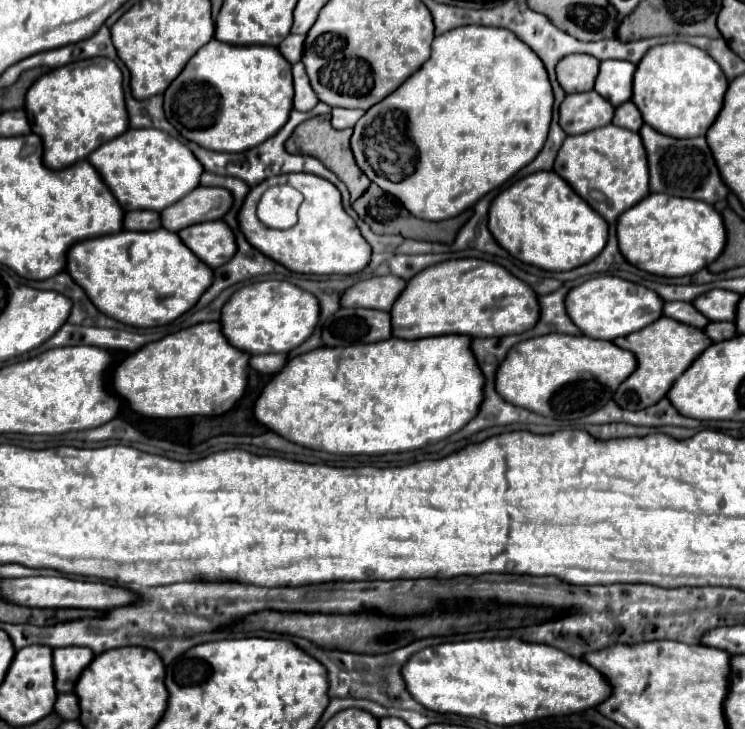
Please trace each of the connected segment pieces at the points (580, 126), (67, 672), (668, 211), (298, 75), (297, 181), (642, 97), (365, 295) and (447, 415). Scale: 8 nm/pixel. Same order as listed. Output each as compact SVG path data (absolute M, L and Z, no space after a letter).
M598 92L568 94L560 106L560 126L566 134L584 134L608 126L614 118L614 106Z
M68 646L54 648L54 674L56 674L56 690L72 692L80 672L92 662L94 652L90 648Z
M648 194L636 208L620 216L618 246L624 258L640 270L656 276L690 276L710 266L726 246L722 214L706 202L676 198L668 194Z
M302 62L294 64L292 74L294 74L294 92L296 92L294 94L294 108L300 110L300 112L308 112L320 100L318 100L316 92L312 92L312 86L310 86L310 80L306 76L306 70L304 70L304 64Z
M288 174L286 184L294 186L304 196L304 202L300 206L300 220L296 226L292 226L288 230L274 230L274 228L264 226L256 218L256 204L260 200L260 196L264 194L264 190L268 190L276 184L278 184L278 176L272 176L272 178L264 180L264 184L254 186L248 192L244 206L240 210L238 220L240 220L242 232L254 248L260 248L260 252L264 252L266 256L272 256L272 260L276 260L278 264L286 266L292 272L300 272L300 274L348 276L348 274L356 274L356 272L364 270L370 264L370 256L372 256L370 244L360 234L352 216L348 216L346 210L342 208L342 198L340 198L340 192L336 190L336 186L324 178L318 178L312 174Z
M670 42L650 48L644 60L640 60L634 74L632 100L642 112L644 122L656 128L660 134L692 138L704 136L714 124L718 112L722 110L726 90L728 80L716 60L692 44Z
M374 276L356 282L342 294L344 308L380 308L390 312L404 292L406 282L398 276Z
M432 336L432 338L420 338L420 340L400 340L400 338L388 338L386 342L374 342L374 344L356 344L346 348L316 348L312 352L306 352L302 356L290 358L284 366L284 372L278 372L262 390L260 398L254 404L254 416L258 422L262 422L266 428L274 430L276 434L282 434L286 440L296 442L300 446L312 448L312 450L324 450L330 454L386 454L386 452L406 452L424 448L428 444L440 442L458 430L462 430L478 412L480 404L484 402L484 374L480 372L476 364L476 356L472 356L472 338L470 336Z

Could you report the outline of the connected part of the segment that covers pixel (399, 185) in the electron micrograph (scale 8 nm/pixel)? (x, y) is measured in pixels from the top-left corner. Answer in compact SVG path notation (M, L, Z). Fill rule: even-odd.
M460 26L434 38L432 56L420 68L420 72L410 76L400 88L396 88L380 104L372 106L358 120L352 136L352 152L362 172L384 192L392 192L392 196L396 196L416 218L434 222L448 220L472 208L482 196L502 186L512 174L516 174L522 166L530 164L538 156L548 136L552 104L554 94L542 60L514 32L492 26ZM390 110L400 110L408 116L410 136L406 138L416 146L416 162L406 164L400 162L400 156L392 158L392 170L388 170L392 174L384 174L380 170L382 166L374 168L368 162L364 148L368 146L366 132L372 122L378 116L382 118L382 114L386 116Z

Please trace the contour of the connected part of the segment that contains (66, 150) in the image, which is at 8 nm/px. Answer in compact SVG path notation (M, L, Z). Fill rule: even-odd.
M104 56L60 66L32 84L26 94L26 112L32 132L44 142L44 164L62 170L128 130L122 72Z

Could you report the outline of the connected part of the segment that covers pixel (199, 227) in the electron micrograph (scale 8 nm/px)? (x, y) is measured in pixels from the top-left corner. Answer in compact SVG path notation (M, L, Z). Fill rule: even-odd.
M224 220L194 224L178 232L182 242L210 268L226 264L236 254L236 238Z

